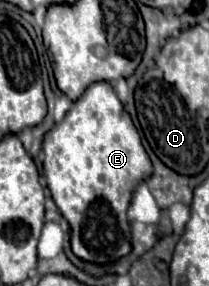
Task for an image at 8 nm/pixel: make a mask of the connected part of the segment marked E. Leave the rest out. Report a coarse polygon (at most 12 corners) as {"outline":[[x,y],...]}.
{"outline":[[110,83],[44,135],[78,259],[132,251],[152,163]]}

